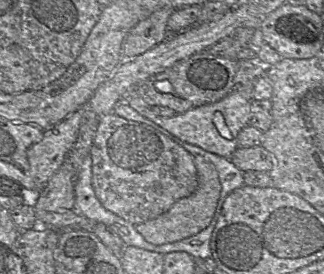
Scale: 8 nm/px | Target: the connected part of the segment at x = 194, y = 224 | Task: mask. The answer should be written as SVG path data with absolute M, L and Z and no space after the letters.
M193 155L193 161L198 174L198 186L195 192L176 201L167 212L136 225L136 230L151 244L162 245L186 239L202 231L211 223L221 192L218 171L214 164L203 156Z

